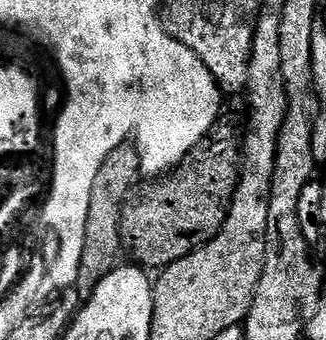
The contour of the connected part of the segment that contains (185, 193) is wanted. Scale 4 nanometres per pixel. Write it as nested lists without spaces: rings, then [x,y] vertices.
[[[219,121],[196,148],[186,157],[181,166],[169,171],[165,176],[155,177],[142,191],[126,199],[122,209],[121,235],[125,253],[130,253],[135,263],[143,267],[158,266],[165,268],[176,260],[188,256],[191,252],[210,242],[224,228],[237,191],[239,175],[243,167],[243,127],[234,122]]]

